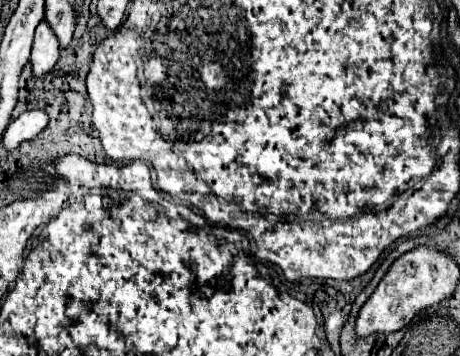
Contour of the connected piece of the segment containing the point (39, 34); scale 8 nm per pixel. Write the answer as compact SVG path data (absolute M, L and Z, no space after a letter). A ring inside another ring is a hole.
M39 23L35 29L35 41L31 49L33 77L45 77L55 67L57 59L59 59L57 37L49 33L49 27L45 23Z

